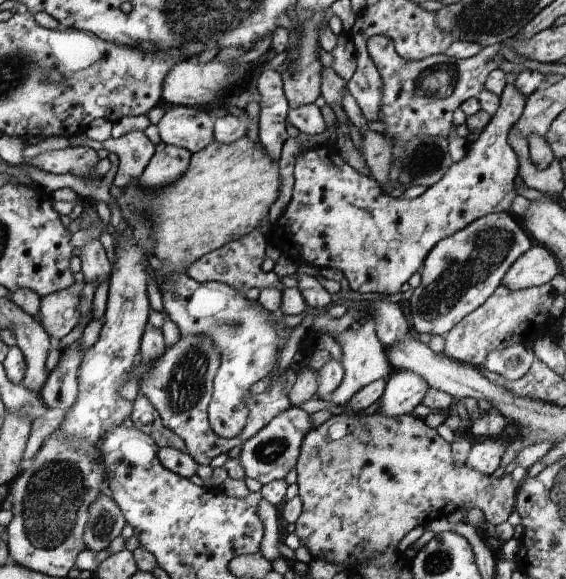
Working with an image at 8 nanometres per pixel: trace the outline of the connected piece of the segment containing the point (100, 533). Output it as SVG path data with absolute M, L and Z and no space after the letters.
M109 493L98 494L96 502L88 508L88 514L86 549L107 549L110 542L120 536L125 516Z

